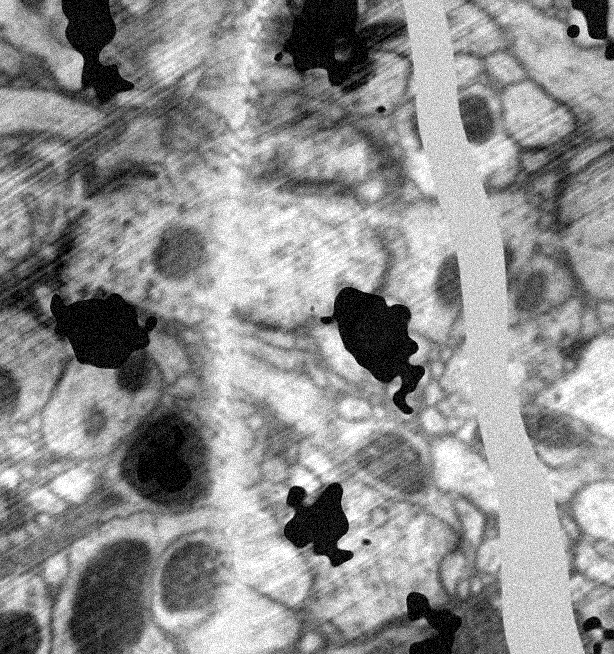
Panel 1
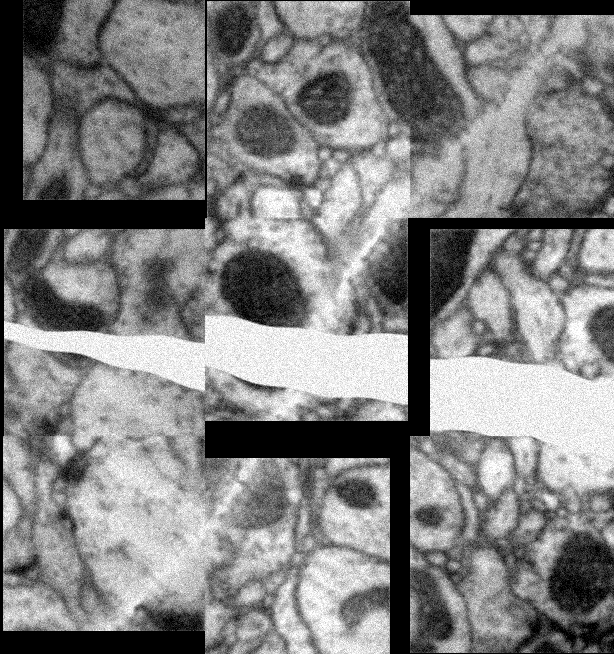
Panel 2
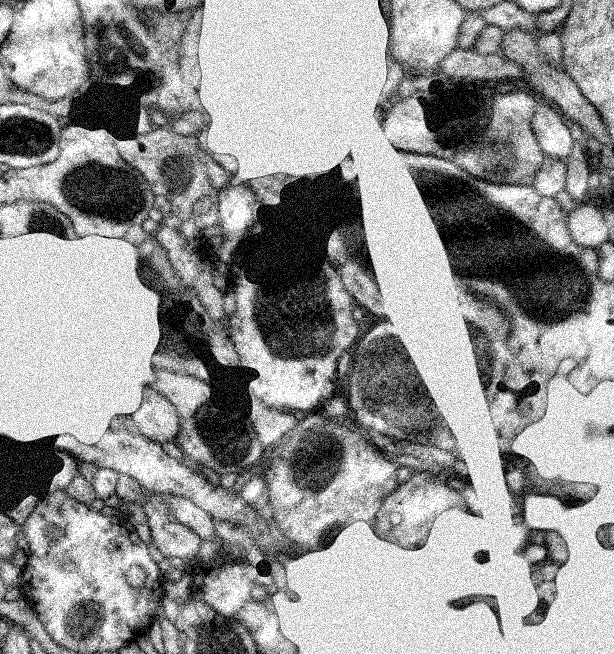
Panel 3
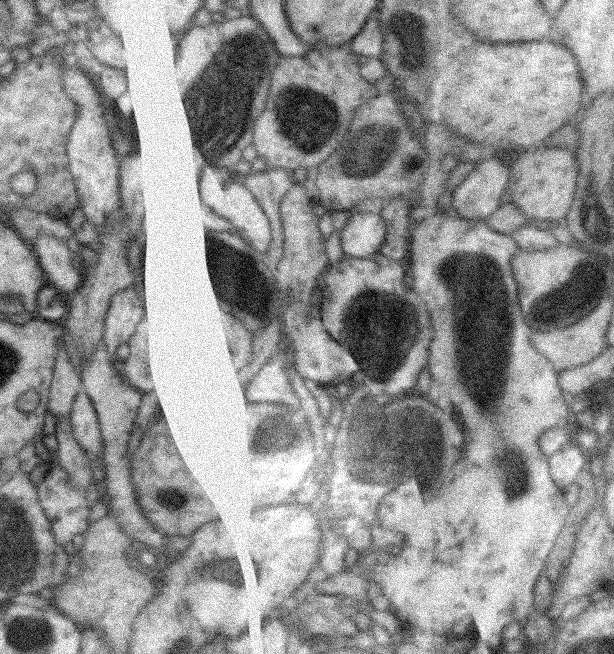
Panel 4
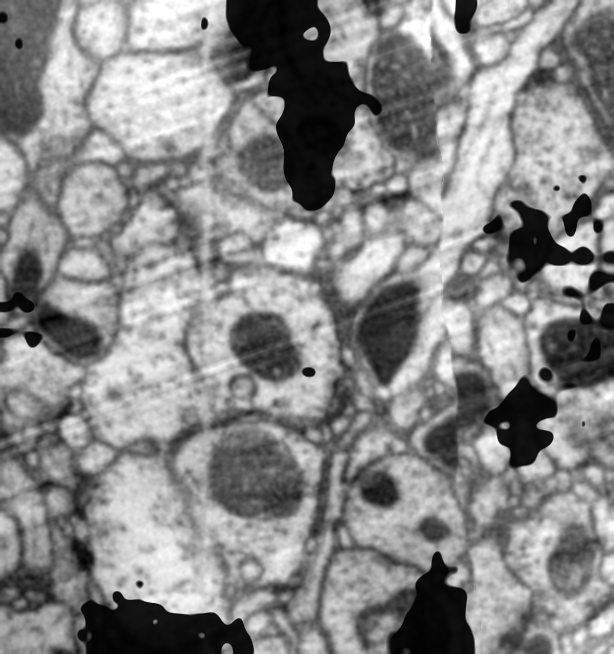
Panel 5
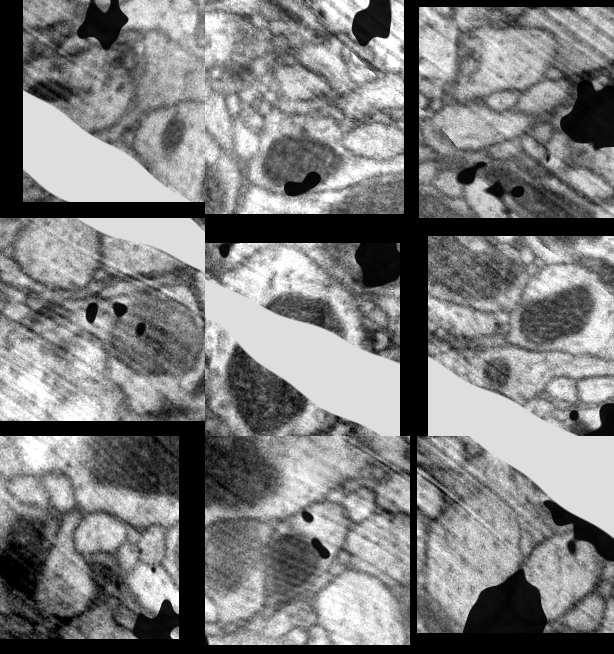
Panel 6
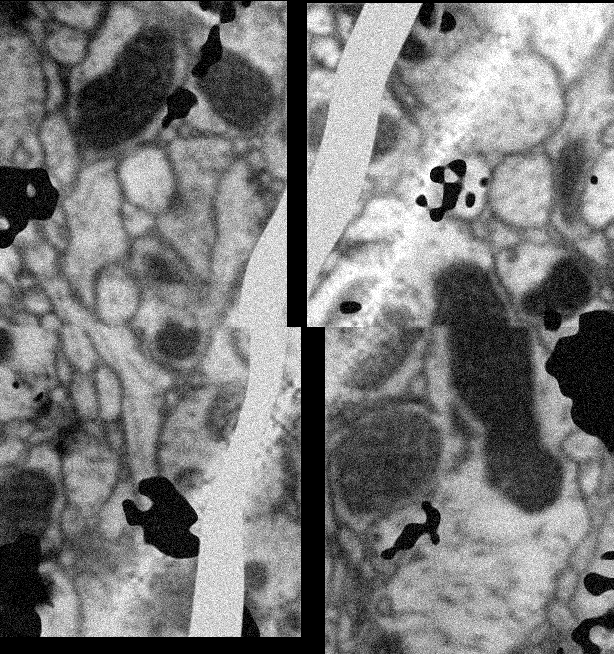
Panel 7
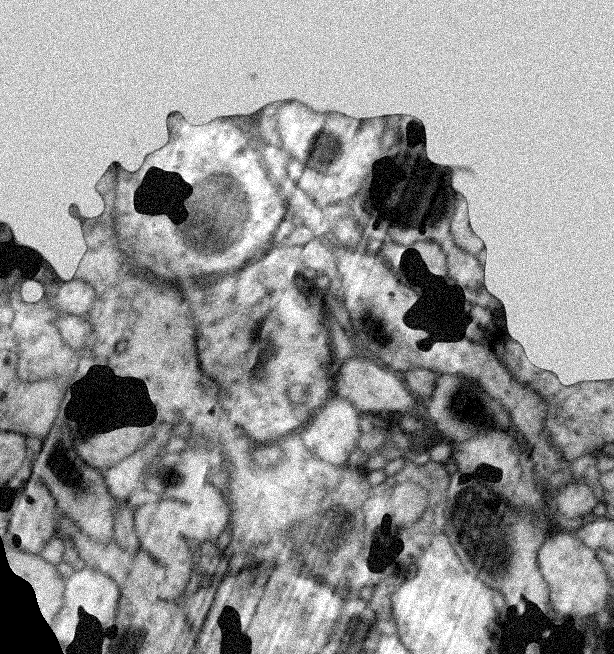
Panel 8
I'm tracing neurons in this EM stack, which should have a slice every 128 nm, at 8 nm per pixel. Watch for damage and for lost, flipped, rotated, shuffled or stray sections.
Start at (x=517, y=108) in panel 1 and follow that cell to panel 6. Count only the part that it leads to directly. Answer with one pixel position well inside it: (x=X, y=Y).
(x=385, y=546)

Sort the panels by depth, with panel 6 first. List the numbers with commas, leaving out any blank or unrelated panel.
6, 3, 7, 4, 2, 5, 8, 1

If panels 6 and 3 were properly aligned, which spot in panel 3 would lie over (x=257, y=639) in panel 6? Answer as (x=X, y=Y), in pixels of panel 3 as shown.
(x=512, y=72)

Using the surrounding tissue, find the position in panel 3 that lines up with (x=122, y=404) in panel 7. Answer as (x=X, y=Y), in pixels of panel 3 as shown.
(x=223, y=531)

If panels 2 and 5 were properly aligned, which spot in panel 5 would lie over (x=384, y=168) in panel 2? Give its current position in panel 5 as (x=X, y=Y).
(x=387, y=200)

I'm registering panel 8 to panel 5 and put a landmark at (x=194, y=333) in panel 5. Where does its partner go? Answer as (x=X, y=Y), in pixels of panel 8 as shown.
(x=212, y=371)

